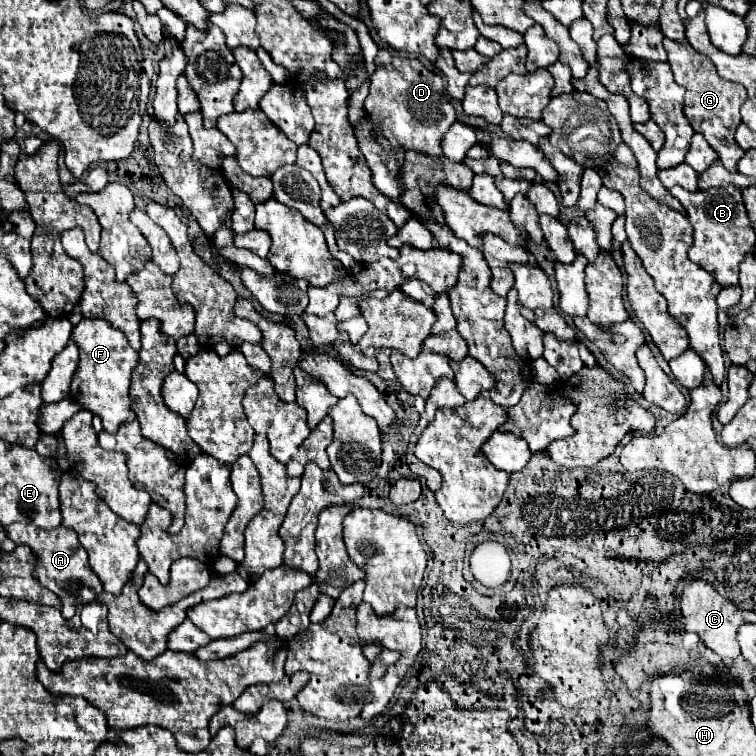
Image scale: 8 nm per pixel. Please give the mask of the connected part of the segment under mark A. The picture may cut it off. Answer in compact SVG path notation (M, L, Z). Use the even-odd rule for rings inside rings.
M13 523L7 527L7 535L11 541L15 541L19 545L25 543L35 551L35 555L39 559L37 569L35 569L35 577L39 579L39 583L43 587L47 587L49 591L53 591L61 597L63 617L71 619L81 605L93 603L97 599L97 595L103 593L103 583L91 571L91 567L87 563L87 551L81 547L75 531L69 531L63 525L57 529L37 529L33 525L27 527L21 523Z

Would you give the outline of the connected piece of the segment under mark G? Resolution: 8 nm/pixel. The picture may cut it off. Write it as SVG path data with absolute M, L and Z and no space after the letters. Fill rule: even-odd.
M663 39L665 51L669 55L669 65L675 75L675 83L685 87L685 115L691 123L691 127L701 133L707 143L717 151L721 163L725 165L727 171L737 171L737 161L745 153L741 147L737 147L735 141L735 131L741 123L739 109L747 99L745 87L739 83L721 79L715 71L715 65L709 57L697 53L687 41L673 41L673 39Z

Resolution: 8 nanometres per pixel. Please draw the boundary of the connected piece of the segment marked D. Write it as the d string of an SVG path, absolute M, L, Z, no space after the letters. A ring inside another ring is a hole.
M379 49L375 57L375 73L371 77L369 97L365 99L365 111L381 123L381 133L389 139L391 147L415 149L427 155L441 155L441 139L445 131L455 123L455 109L445 97L443 79L429 71L419 59L393 55L387 49Z

